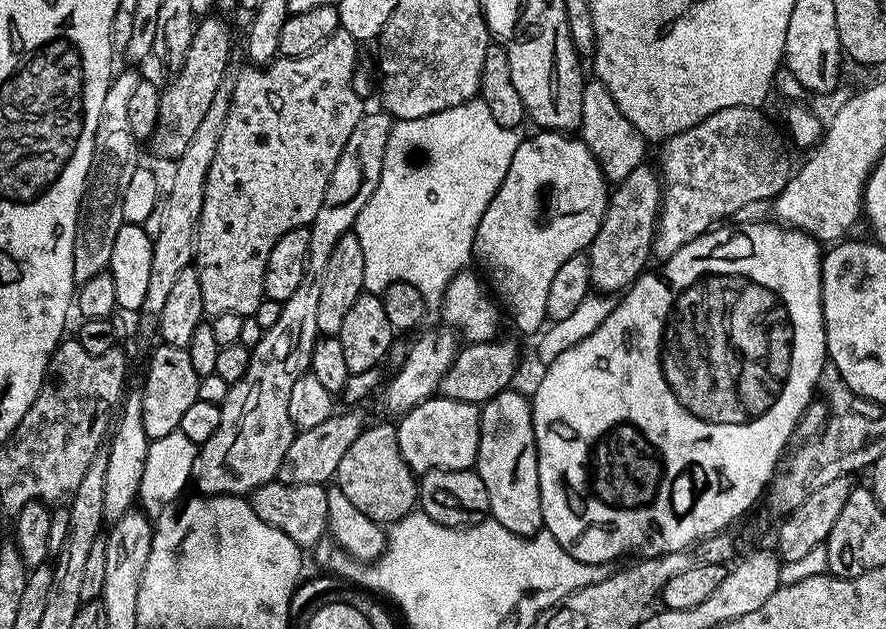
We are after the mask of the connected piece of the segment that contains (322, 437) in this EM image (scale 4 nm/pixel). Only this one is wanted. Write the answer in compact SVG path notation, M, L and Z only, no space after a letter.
M360 410L344 411L348 412L337 411L330 418L326 418L326 422L314 426L311 430L296 432L282 458L282 466L278 466L276 479L294 486L327 485L335 477L338 462L342 462L346 450L350 450L350 445L354 443L354 438L358 438L358 434L362 434L366 427Z

